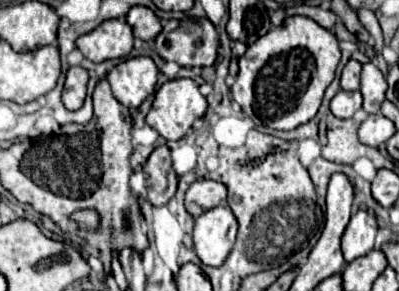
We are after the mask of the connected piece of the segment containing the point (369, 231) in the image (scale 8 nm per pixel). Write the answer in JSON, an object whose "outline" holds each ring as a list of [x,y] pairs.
{"outline":[[[357,210],[341,238],[341,248],[343,256],[347,262],[355,260],[357,256],[363,256],[373,250],[375,246],[375,236],[377,236],[377,220],[371,216],[367,210]]]}

